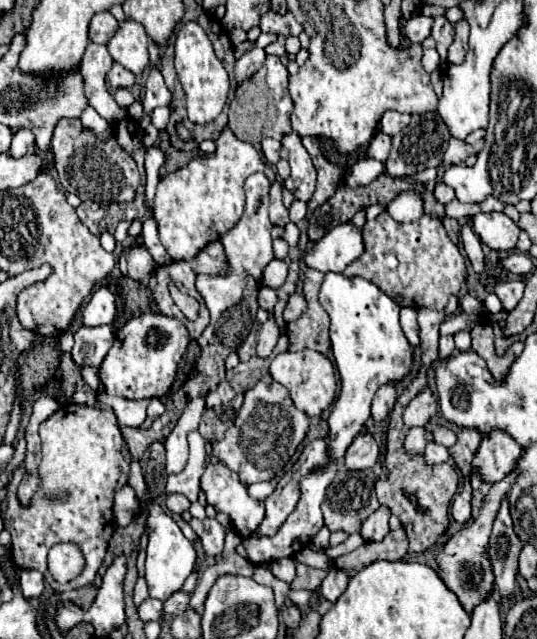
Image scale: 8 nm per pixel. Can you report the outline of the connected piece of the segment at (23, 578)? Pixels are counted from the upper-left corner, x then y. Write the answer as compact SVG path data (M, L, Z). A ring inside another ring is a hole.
M21 570L19 584L21 584L21 592L25 598L39 598L45 586L43 574L37 570Z

